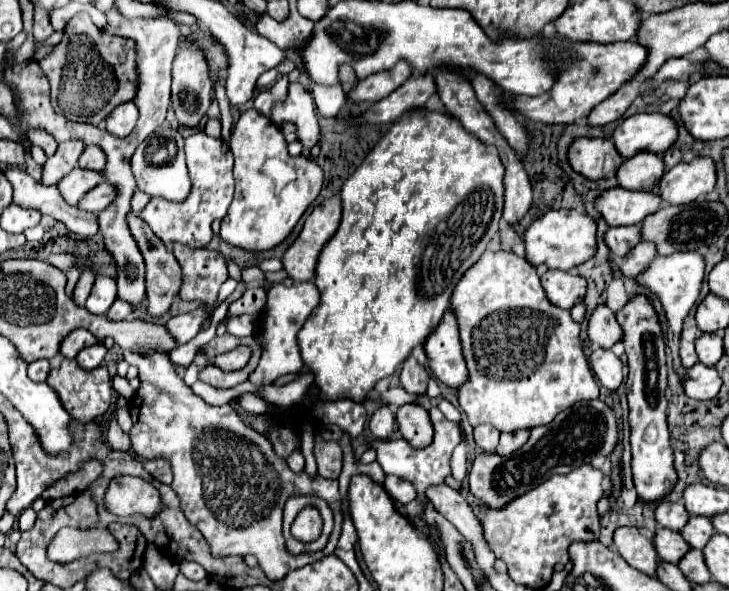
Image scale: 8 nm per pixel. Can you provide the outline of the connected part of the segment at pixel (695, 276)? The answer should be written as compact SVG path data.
M680 252L680 254L672 254L672 256L656 256L652 266L648 266L648 270L644 270L644 274L636 276L636 282L650 290L662 304L664 308L664 316L668 322L668 346L672 350L674 356L674 368L678 372L680 378L684 378L684 368L680 364L678 358L678 340L680 340L680 332L682 332L682 322L688 314L688 310L694 306L700 286L702 286L702 278L704 278L704 260L700 254L696 252Z

